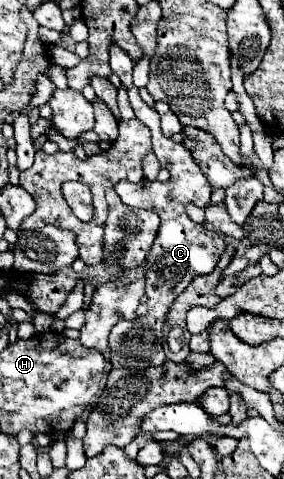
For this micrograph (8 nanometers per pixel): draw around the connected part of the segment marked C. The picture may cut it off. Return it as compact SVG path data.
M111 43L111 51L109 51L109 65L111 71L121 79L123 87L127 89L131 107L135 111L135 115L139 117L139 121L143 121L149 129L151 129L151 137L153 137L153 151L161 163L163 169L167 169L171 173L169 183L161 183L159 181L147 181L143 179L137 183L129 183L129 181L119 181L115 185L115 193L121 197L121 201L125 205L131 207L139 207L139 209L149 209L155 211L161 217L161 227L159 227L159 235L155 239L155 247L151 249L151 255L147 257L147 305L149 305L149 313L159 321L165 321L167 311L173 303L173 299L187 287L187 283L197 277L197 275L207 275L215 269L215 265L219 263L223 251L225 251L225 241L217 231L205 229L203 225L191 221L185 213L185 203L193 201L199 207L205 207L210 203L212 187L209 181L205 179L205 175L201 173L201 169L197 167L193 153L183 145L183 143L175 143L173 139L167 139L161 129L159 129L159 113L145 105L143 99L139 97L139 89L133 85L131 81L131 71L133 71L133 61L131 57L115 43Z

